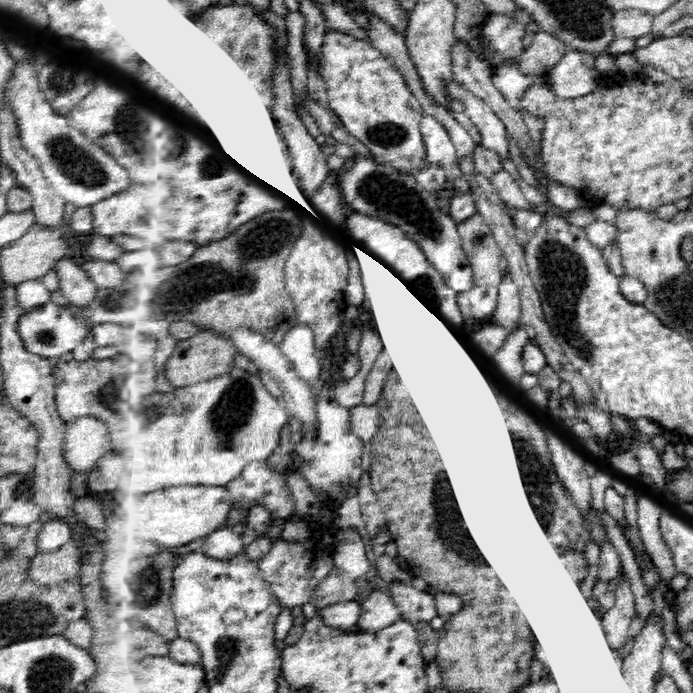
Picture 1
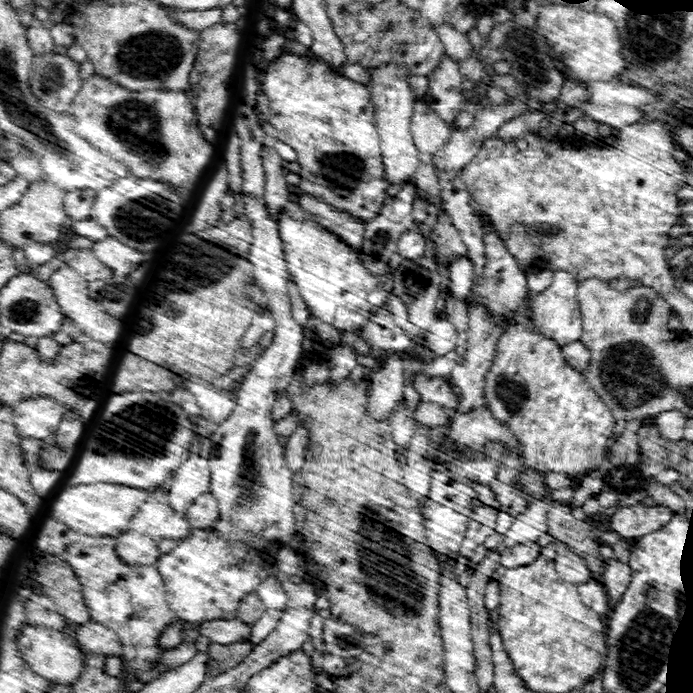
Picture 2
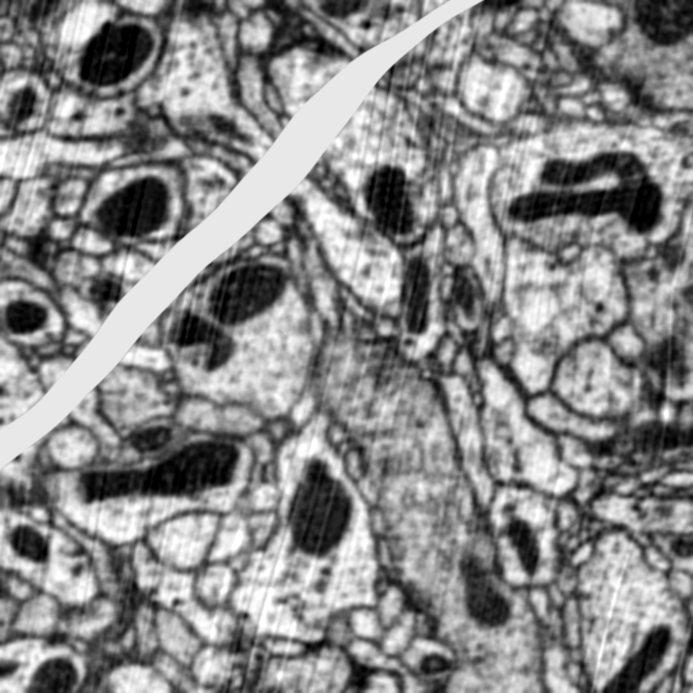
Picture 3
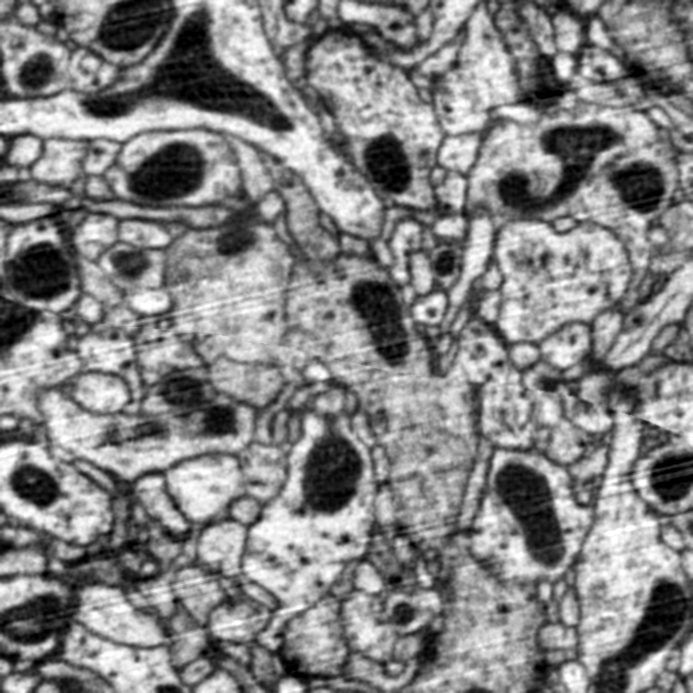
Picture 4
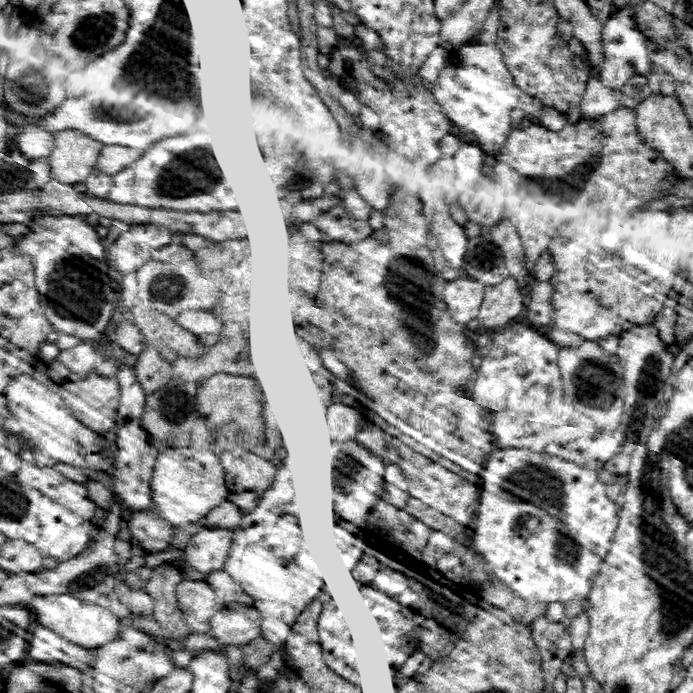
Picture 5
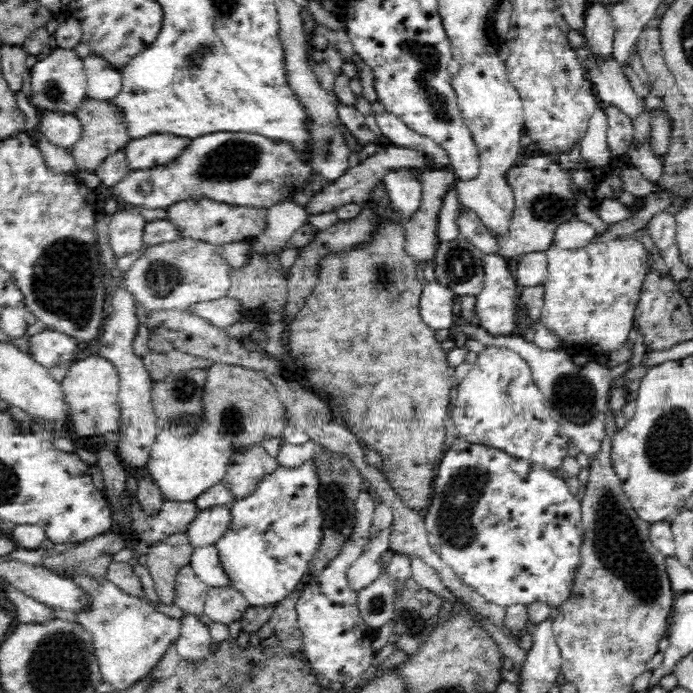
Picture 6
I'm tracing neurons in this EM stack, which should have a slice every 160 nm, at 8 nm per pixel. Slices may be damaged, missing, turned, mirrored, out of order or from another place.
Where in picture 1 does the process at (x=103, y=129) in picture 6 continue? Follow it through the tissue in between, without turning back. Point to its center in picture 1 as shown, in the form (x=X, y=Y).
(x=31, y=257)

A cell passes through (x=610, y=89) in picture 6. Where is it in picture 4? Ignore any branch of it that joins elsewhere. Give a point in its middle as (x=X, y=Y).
(x=569, y=32)

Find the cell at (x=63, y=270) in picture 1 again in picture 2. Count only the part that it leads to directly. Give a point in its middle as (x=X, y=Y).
(x=71, y=292)

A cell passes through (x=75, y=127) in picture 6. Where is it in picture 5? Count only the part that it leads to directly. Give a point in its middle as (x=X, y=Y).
(x=34, y=141)

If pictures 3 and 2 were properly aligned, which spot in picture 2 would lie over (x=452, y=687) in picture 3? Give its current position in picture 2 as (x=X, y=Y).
(x=350, y=667)

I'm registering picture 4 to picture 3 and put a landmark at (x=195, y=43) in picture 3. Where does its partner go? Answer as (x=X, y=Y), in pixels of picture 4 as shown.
(x=226, y=20)

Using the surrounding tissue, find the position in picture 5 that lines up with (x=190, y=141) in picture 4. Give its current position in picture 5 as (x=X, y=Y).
(x=190, y=148)

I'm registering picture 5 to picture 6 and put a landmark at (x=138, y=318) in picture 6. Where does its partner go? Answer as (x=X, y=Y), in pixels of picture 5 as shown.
(x=146, y=332)

